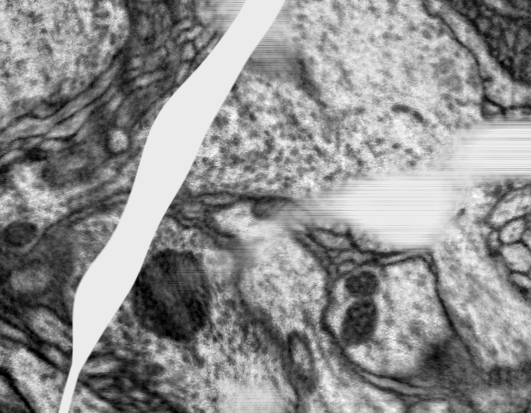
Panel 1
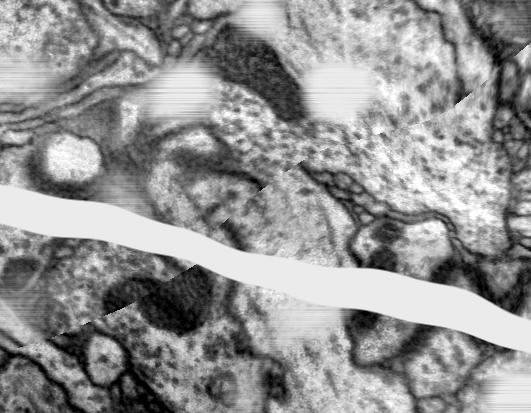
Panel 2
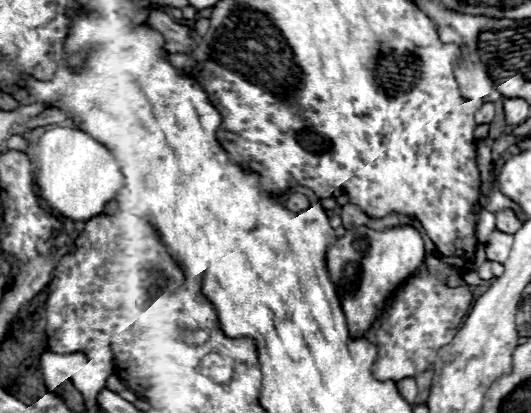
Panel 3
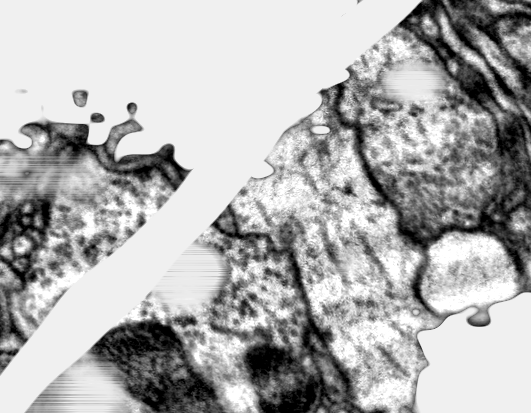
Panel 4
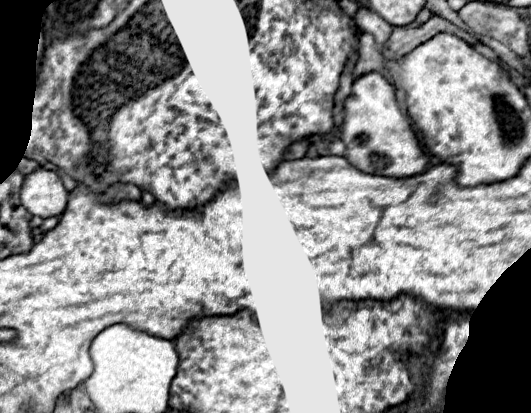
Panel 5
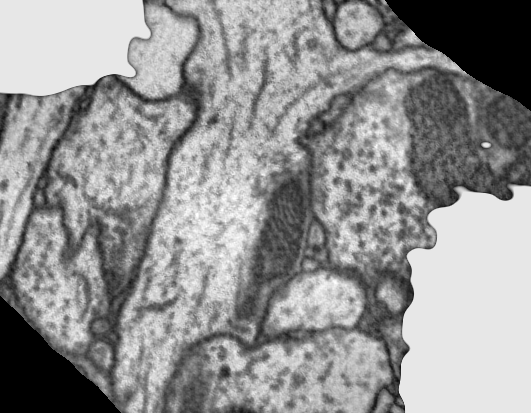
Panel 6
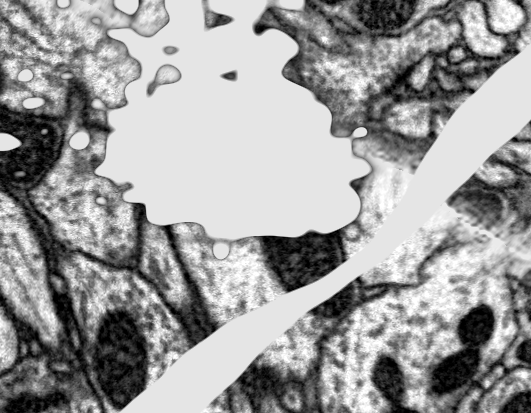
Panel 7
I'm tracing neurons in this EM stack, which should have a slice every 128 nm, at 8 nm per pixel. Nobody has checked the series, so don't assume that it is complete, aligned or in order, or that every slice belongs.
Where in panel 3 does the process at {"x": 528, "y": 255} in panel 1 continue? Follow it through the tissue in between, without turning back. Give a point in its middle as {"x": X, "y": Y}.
{"x": 499, "y": 246}

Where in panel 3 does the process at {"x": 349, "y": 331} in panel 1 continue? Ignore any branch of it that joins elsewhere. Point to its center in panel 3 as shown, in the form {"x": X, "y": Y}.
{"x": 367, "y": 265}

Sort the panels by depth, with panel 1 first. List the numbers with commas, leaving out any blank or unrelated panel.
1, 2, 3, 4, 5, 6, 7

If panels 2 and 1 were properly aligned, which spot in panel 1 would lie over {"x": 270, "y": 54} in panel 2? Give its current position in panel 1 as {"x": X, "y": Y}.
{"x": 305, "y": 56}

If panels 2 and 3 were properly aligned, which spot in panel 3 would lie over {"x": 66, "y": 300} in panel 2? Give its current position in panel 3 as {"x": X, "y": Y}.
{"x": 75, "y": 299}

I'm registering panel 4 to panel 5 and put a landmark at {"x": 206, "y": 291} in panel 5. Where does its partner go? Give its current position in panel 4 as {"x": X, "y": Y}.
{"x": 356, "y": 226}

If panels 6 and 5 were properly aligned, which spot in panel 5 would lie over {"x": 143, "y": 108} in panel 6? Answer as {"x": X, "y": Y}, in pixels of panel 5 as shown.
{"x": 183, "y": 361}

